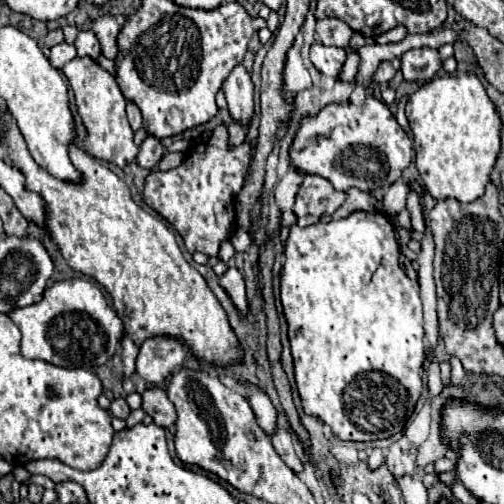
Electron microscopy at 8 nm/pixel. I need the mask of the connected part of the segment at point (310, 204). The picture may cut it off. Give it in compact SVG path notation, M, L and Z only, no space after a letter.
M306 174L296 194L294 214L296 216L334 214L344 200L346 200L346 192L334 190L334 186L320 176Z

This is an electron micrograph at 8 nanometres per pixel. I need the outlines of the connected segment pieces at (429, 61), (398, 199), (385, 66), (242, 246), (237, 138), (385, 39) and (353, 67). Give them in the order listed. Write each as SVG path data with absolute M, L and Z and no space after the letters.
M412 48L402 56L402 74L406 80L428 82L440 68L442 62L434 48Z
M396 180L382 196L380 204L384 208L384 212L390 212L390 216L396 216L400 214L400 210L406 208L406 196L408 196L410 188L404 180Z
M382 62L382 64L378 66L376 74L374 74L374 82L378 82L378 84L390 82L390 80L394 78L394 74L396 74L396 70L392 68L392 64L390 64L390 62Z
M236 228L236 230L230 234L230 240L232 240L232 244L234 244L234 248L236 248L238 252L246 252L246 250L250 248L250 244L252 244L252 236L250 236L250 232L244 230L244 228Z
M232 122L232 126L228 126L228 136L230 136L230 148L242 144L248 136L248 126L242 126L238 122Z
M396 26L396 28L392 28L392 30L388 30L388 32L384 32L384 34L380 34L380 36L376 36L376 42L378 44L390 44L390 42L400 42L400 40L404 40L406 38L406 26Z
M350 52L346 56L346 62L344 62L342 72L338 74L338 78L344 80L344 82L354 82L354 76L356 76L356 70L358 70L358 62L360 62L358 54L356 52Z

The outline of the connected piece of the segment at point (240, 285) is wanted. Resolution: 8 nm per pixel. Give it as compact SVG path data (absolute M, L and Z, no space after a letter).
M228 268L222 276L220 276L220 286L230 294L232 302L236 304L236 308L240 312L248 312L248 302L246 302L246 290L244 290L244 278L238 272L238 268Z

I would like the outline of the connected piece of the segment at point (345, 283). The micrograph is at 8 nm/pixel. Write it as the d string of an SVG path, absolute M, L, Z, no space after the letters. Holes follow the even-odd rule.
M358 210L358 212L352 212L346 218L332 220L328 224L316 222L316 224L306 226L306 228L300 228L298 224L290 226L290 236L286 240L286 262L284 262L282 276L280 276L280 298L282 298L284 316L286 316L286 322L288 322L288 338L290 338L290 344L292 344L296 384L298 384L298 392L300 392L300 398L302 398L304 412L324 420L340 440L366 442L366 440L388 438L396 432L402 432L408 418L412 416L416 400L422 394L421 371L423 371L423 363L426 359L423 342L424 328L422 328L422 302L420 302L420 292L418 290L420 290L418 282L408 278L406 272L400 268L398 242L396 242L394 226L392 226L392 220L384 212ZM352 380L354 380L354 396L344 396L344 390L350 386Z

